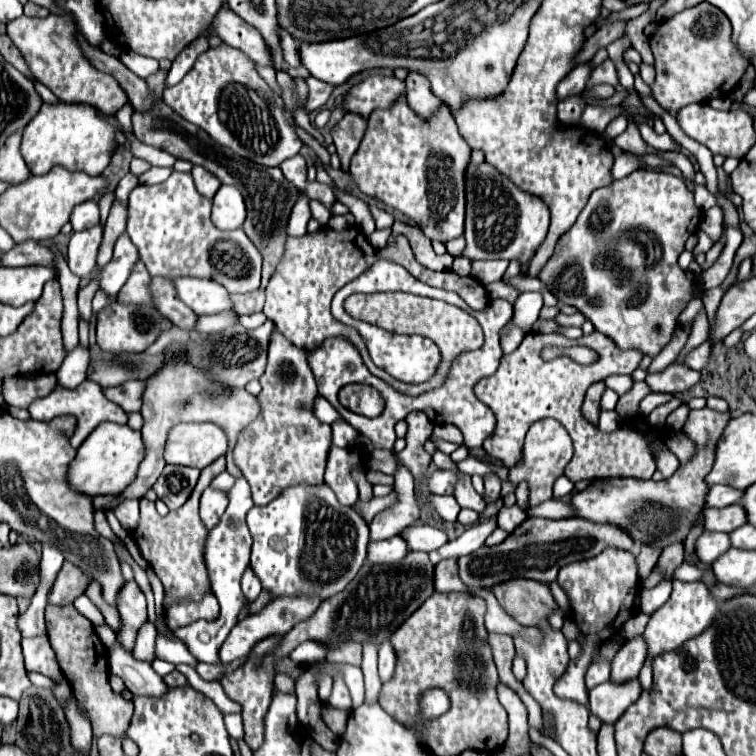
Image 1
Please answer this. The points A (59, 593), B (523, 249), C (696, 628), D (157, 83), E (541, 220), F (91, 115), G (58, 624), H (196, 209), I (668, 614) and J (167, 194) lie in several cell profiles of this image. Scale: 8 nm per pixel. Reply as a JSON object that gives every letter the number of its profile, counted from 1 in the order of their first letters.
{"A":1,"B":2,"C":3,"D":4,"E":2,"F":5,"G":6,"H":7,"I":3,"J":7}

